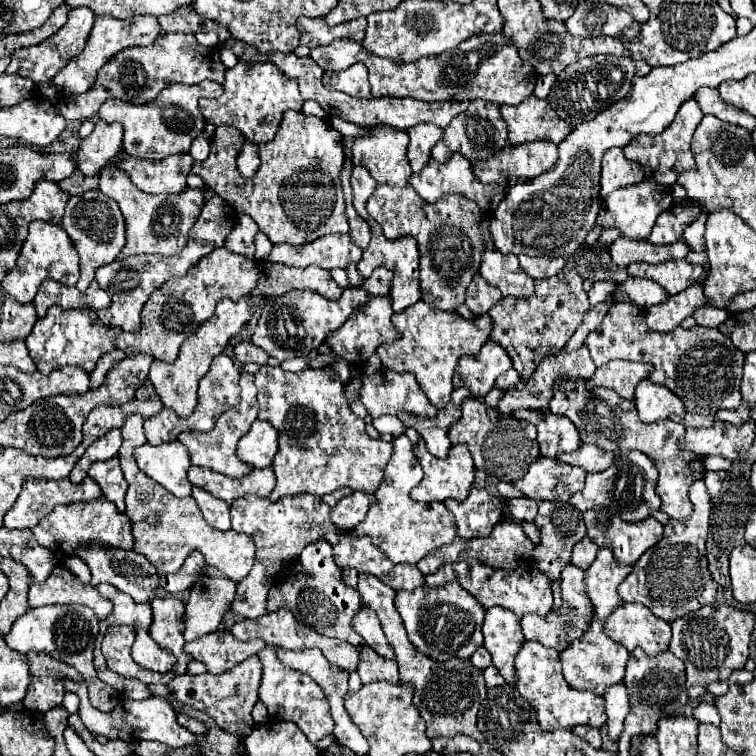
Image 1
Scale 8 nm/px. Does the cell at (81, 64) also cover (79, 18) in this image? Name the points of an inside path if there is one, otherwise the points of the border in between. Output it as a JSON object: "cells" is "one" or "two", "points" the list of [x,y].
{"cells":"two","points":[[52,82],[52,79],[76,55],[79,55],[84,50],[95,21],[95,16]]}

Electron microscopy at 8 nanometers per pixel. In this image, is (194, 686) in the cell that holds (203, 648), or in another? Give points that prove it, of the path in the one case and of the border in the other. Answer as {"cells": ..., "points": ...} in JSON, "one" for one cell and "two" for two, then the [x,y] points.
{"cells":"two","points":[[206,672],[222,674],[224,671],[229,671],[232,667],[239,665],[248,657],[257,655]]}

